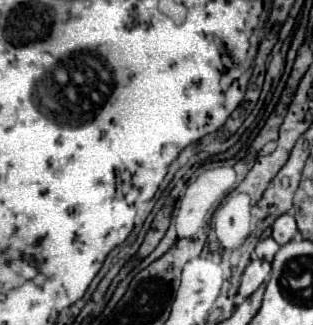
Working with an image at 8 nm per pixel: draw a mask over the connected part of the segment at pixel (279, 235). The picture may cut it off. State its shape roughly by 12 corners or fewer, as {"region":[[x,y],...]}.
{"region":[[283,214],[273,224],[273,240],[287,244],[297,234],[291,214]]}

